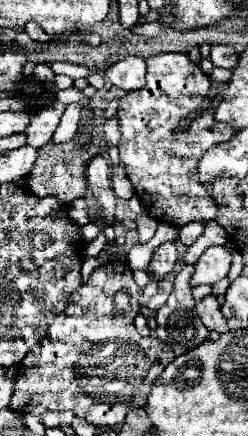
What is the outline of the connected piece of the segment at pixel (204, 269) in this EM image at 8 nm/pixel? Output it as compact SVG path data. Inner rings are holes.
M210 246L204 250L204 254L194 264L194 274L190 278L190 286L200 284L216 284L224 276L228 276L230 270L230 250L224 246Z

